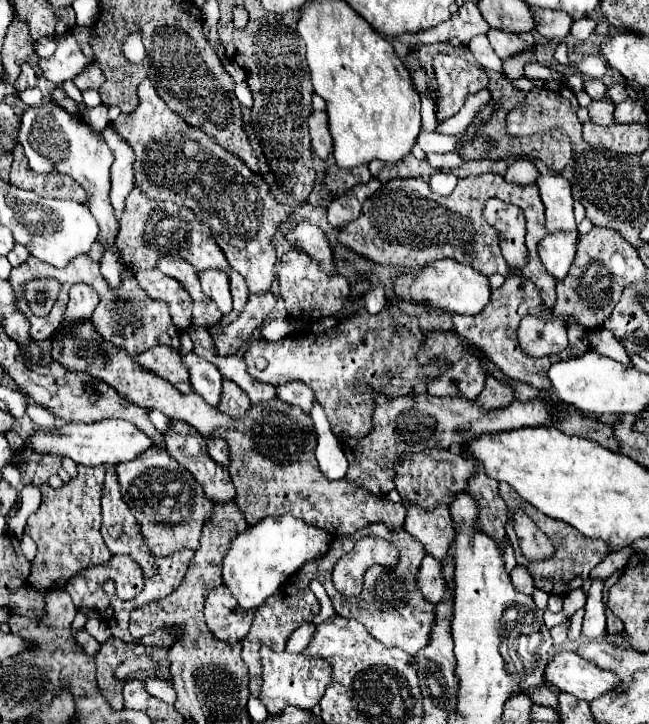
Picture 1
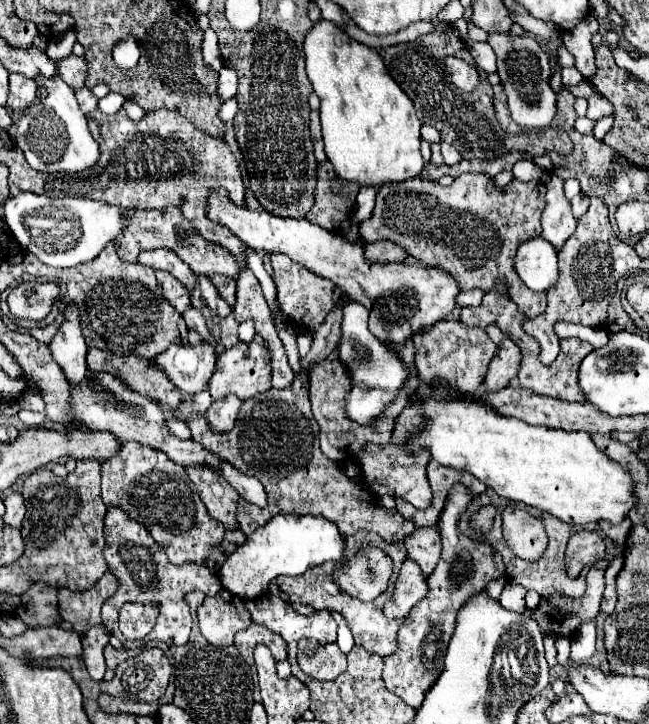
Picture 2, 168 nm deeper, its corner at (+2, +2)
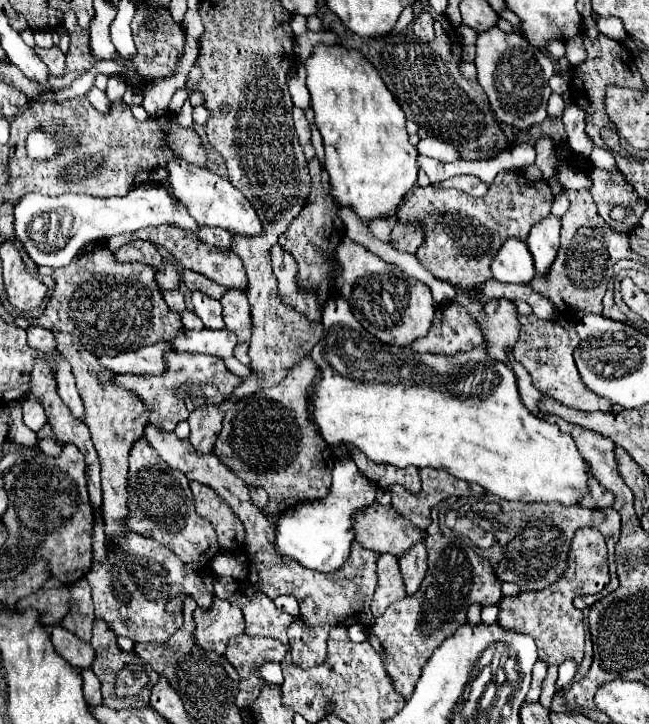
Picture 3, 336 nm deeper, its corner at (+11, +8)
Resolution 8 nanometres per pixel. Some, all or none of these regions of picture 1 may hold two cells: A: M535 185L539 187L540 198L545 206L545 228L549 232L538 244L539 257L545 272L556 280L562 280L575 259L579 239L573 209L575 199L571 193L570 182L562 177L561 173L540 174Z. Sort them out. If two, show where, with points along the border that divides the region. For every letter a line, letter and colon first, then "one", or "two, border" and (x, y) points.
A: two, border (549, 232), (563, 231), (576, 232)

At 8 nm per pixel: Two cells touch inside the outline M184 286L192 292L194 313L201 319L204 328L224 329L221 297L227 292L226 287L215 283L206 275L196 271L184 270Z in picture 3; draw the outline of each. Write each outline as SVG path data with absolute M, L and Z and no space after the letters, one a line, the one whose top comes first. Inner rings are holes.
M184 270L182 274L182 278L184 280L184 286L186 286L189 291L201 291L212 299L221 300L223 294L227 292L226 287L223 285L219 285L215 283L206 275L202 275L202 273L196 273L196 271Z
M192 291L194 313L201 319L204 328L224 329L222 306L218 299L212 299L201 291Z

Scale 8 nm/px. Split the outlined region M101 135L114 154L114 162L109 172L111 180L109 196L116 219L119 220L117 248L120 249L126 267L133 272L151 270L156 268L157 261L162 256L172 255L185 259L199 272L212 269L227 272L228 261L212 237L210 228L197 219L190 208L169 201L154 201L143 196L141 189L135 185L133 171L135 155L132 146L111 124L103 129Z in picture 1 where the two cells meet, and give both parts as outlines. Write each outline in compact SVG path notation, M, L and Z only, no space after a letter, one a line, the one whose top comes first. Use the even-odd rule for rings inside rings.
M108 124L101 132L106 144L114 154L114 162L110 169L111 191L110 201L114 206L116 219L121 219L121 213L130 190L134 188L134 161L135 155L132 146L115 131L115 127Z
M137 185L126 197L119 220L117 248L126 267L133 272L154 269L157 261L167 255L185 259L199 272L212 269L227 272L229 269L226 256L212 237L210 228L197 219L190 208L174 202L147 199Z

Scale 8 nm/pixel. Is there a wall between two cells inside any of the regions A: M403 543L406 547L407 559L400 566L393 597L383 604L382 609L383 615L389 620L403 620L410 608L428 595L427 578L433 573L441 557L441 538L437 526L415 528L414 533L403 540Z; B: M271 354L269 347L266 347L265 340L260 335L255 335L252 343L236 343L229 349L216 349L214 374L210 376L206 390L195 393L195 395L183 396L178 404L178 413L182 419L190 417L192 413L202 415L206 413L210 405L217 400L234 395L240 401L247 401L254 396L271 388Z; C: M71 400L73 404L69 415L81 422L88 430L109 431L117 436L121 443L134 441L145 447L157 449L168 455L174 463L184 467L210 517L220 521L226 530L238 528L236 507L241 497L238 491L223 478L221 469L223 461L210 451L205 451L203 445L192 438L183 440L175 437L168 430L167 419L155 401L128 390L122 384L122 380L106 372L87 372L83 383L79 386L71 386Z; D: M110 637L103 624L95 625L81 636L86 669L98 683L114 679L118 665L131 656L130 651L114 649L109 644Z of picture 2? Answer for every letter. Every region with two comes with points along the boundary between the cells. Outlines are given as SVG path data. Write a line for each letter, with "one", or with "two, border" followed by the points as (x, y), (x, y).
A: two, border (407, 559), (411, 559), (427, 577)
B: one
C: two, border (185, 468), (188, 465), (210, 466), (222, 477)
D: two, border (108, 644), (103, 648), (102, 652), (106, 667), (103, 680)

